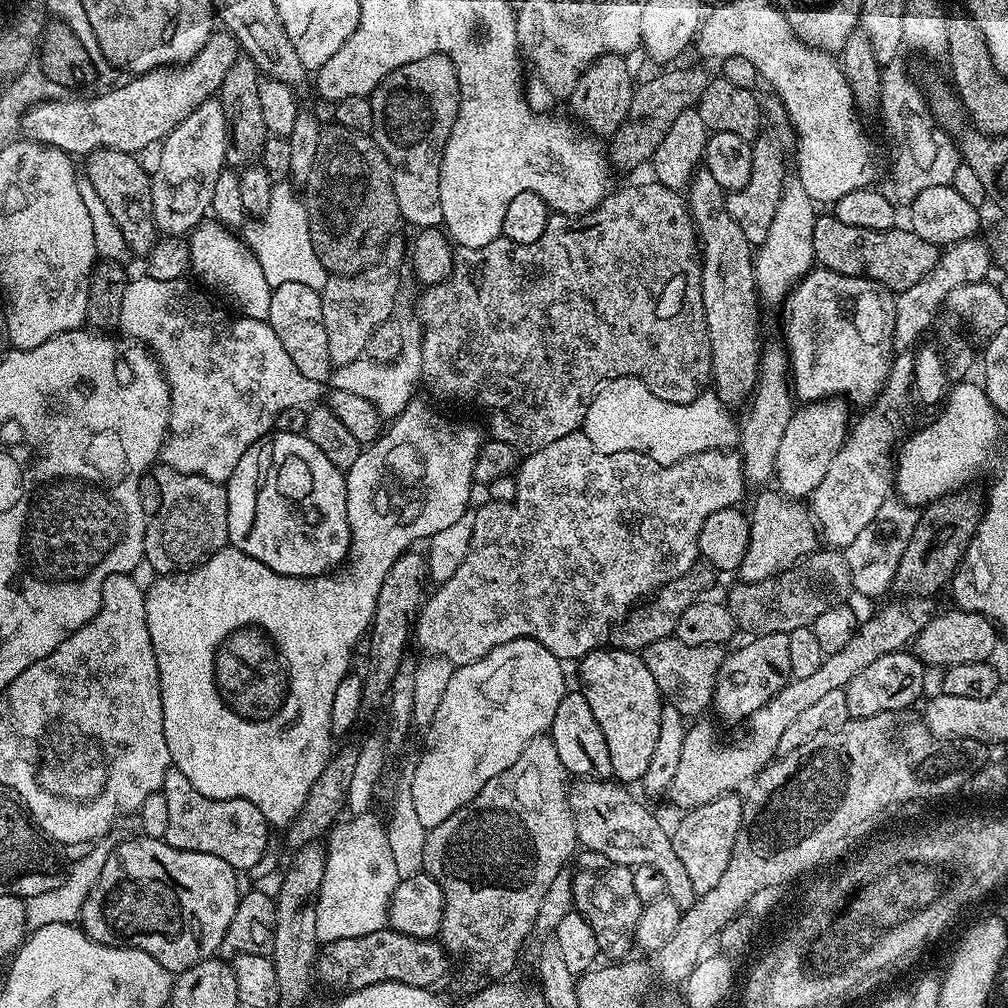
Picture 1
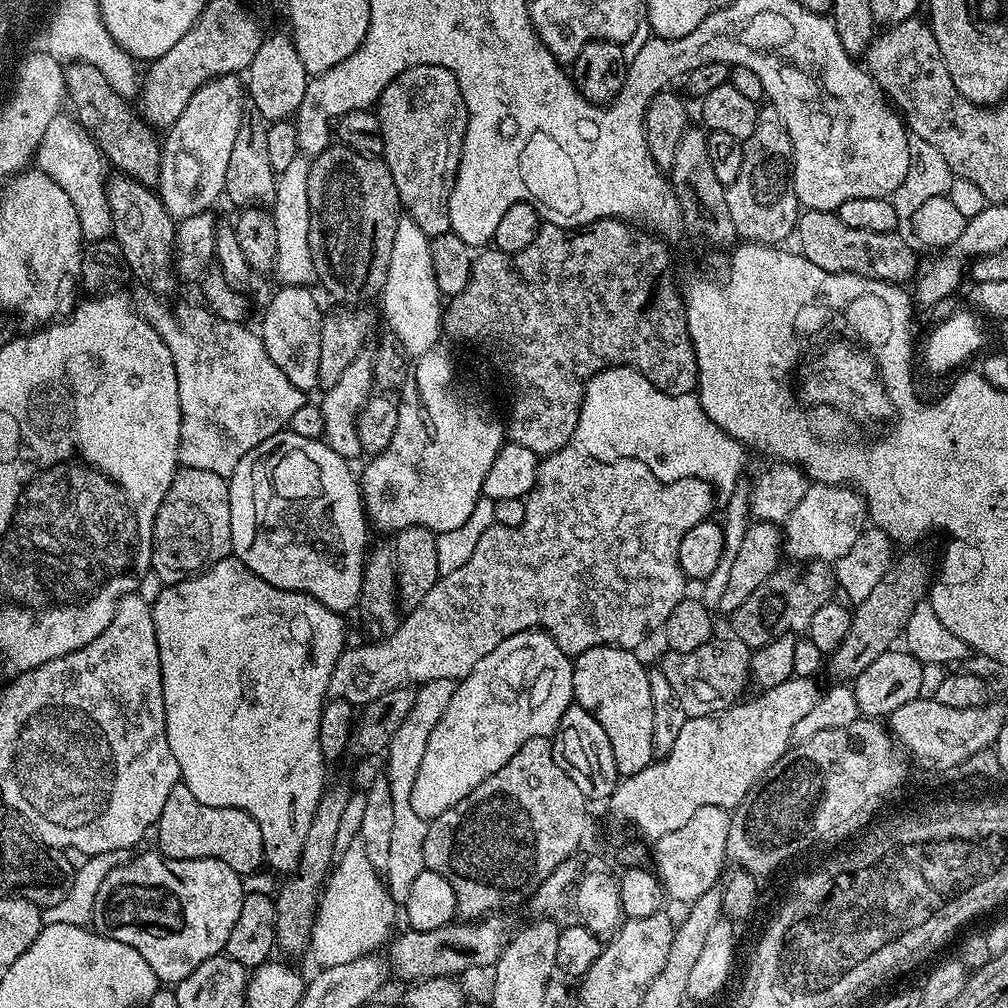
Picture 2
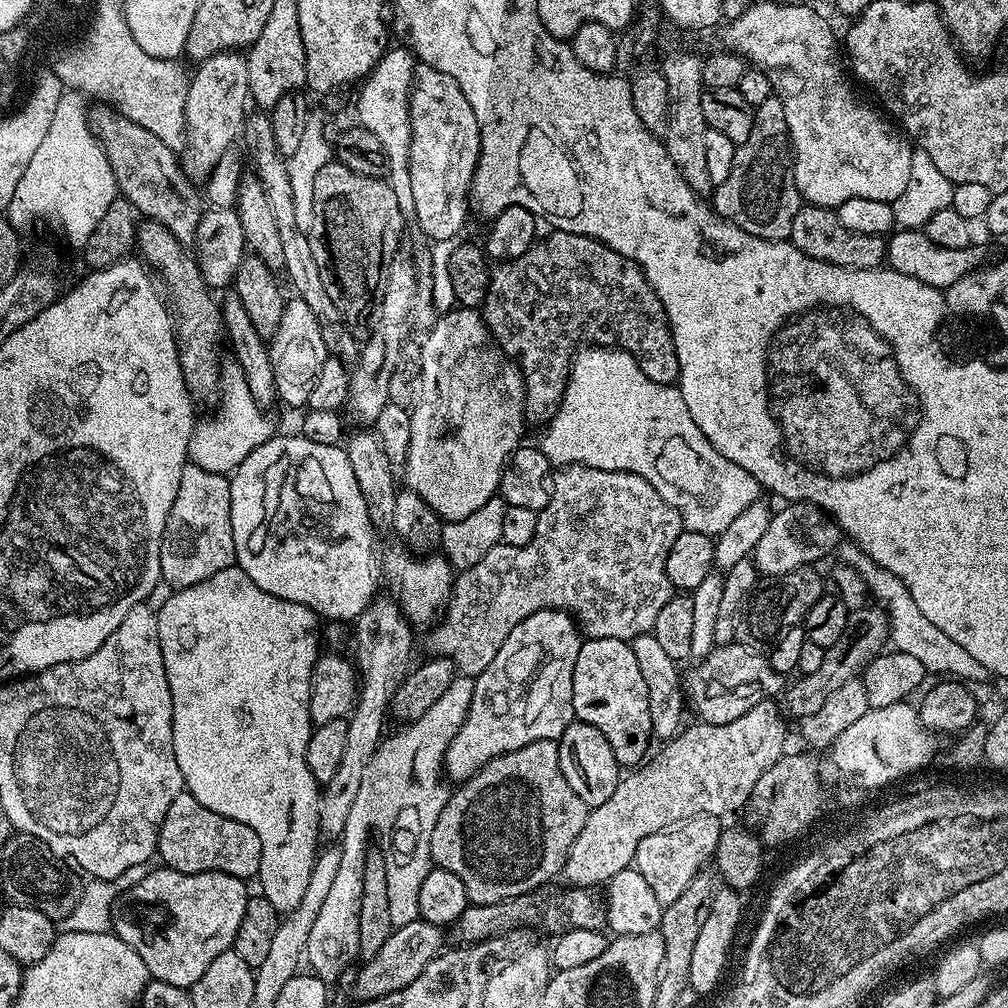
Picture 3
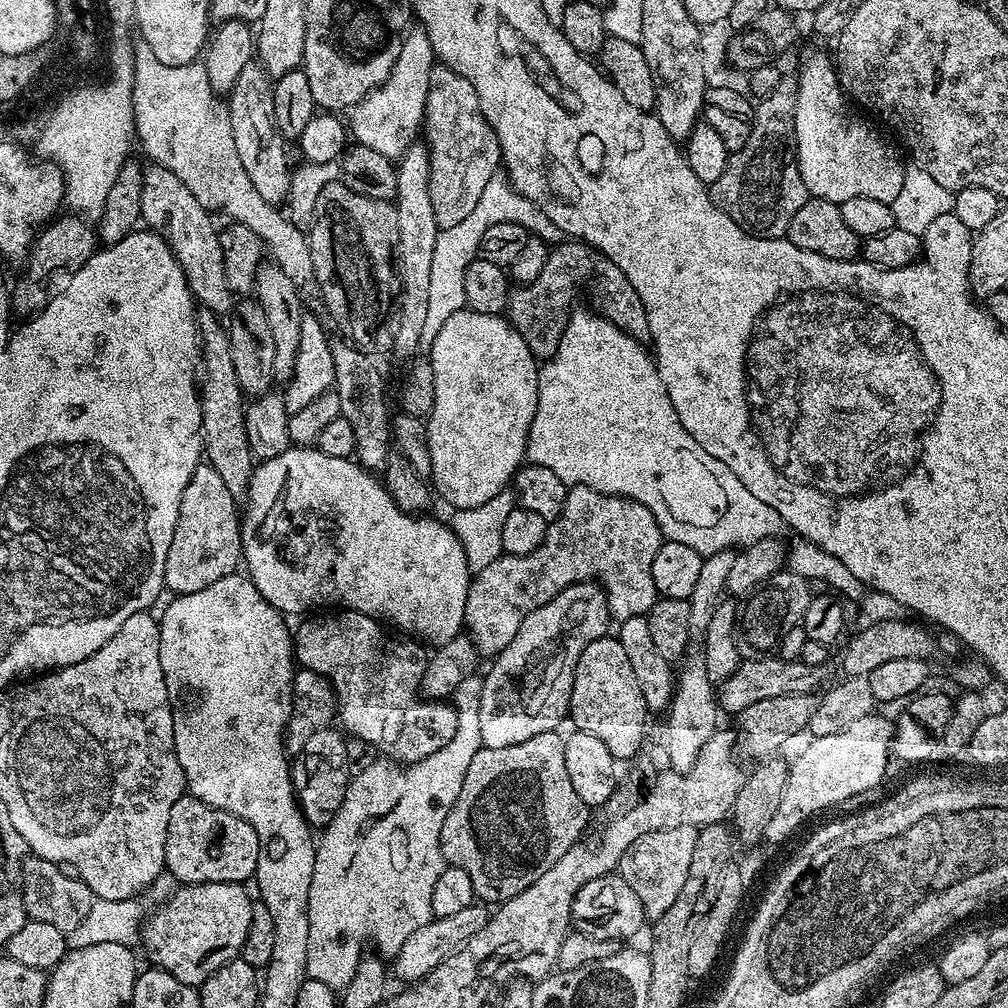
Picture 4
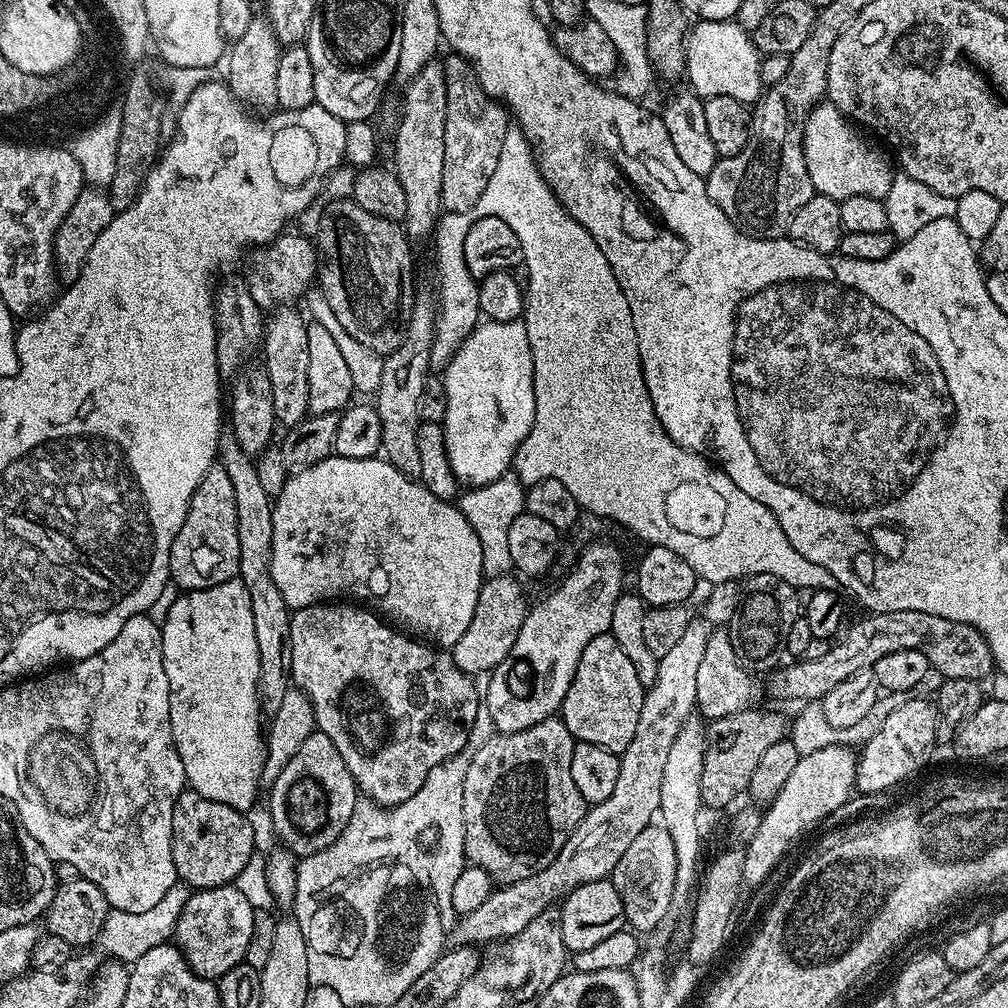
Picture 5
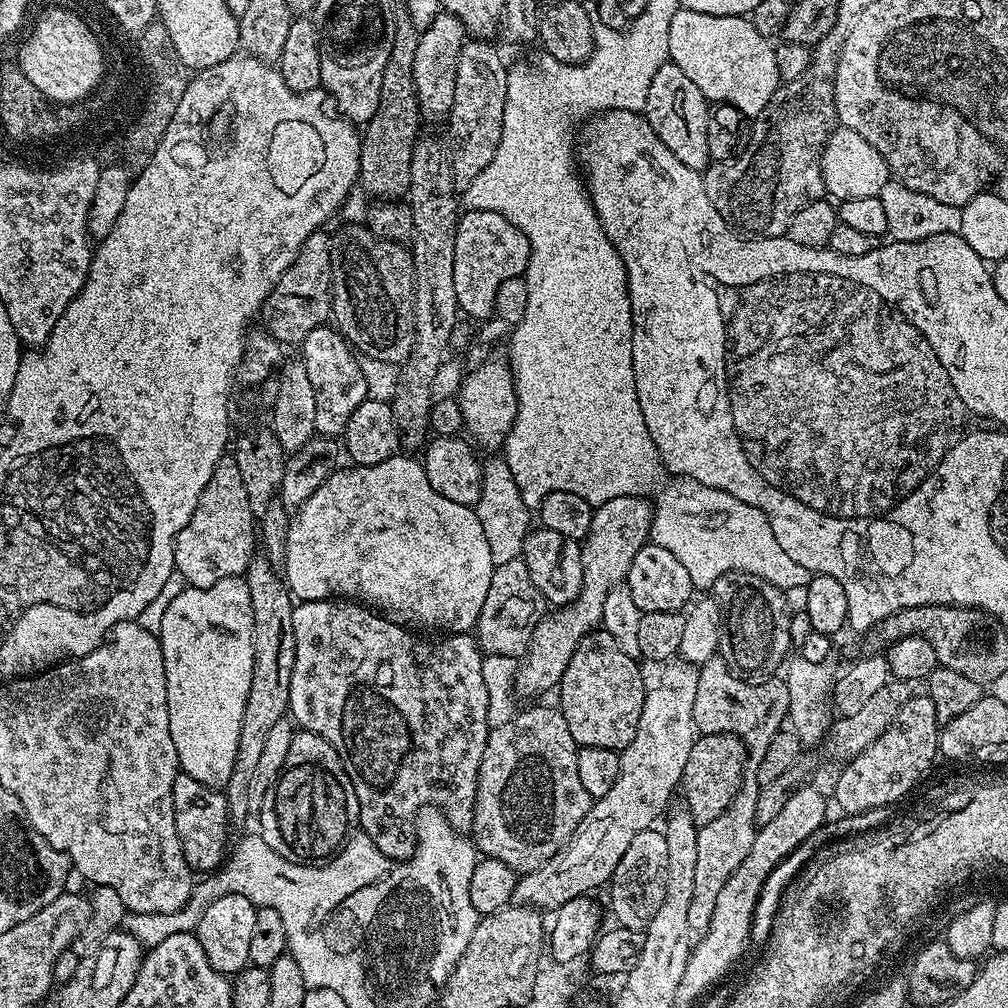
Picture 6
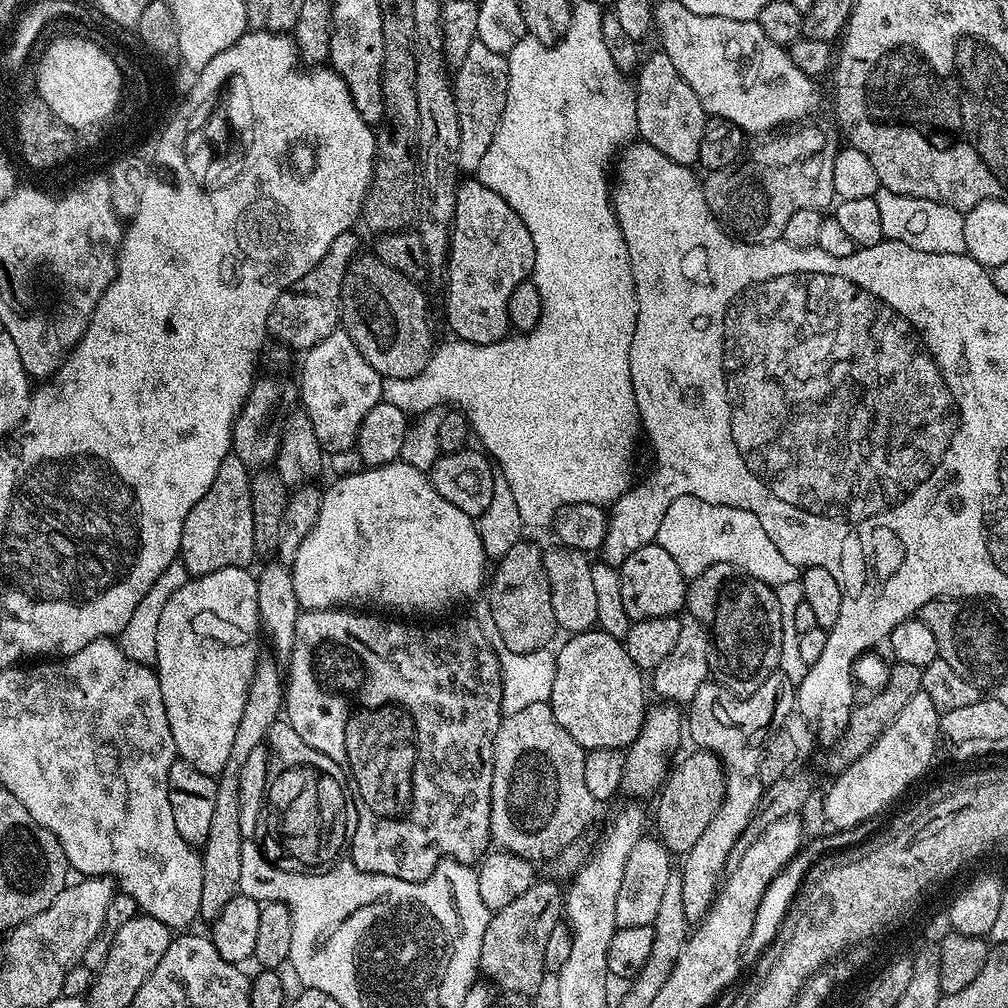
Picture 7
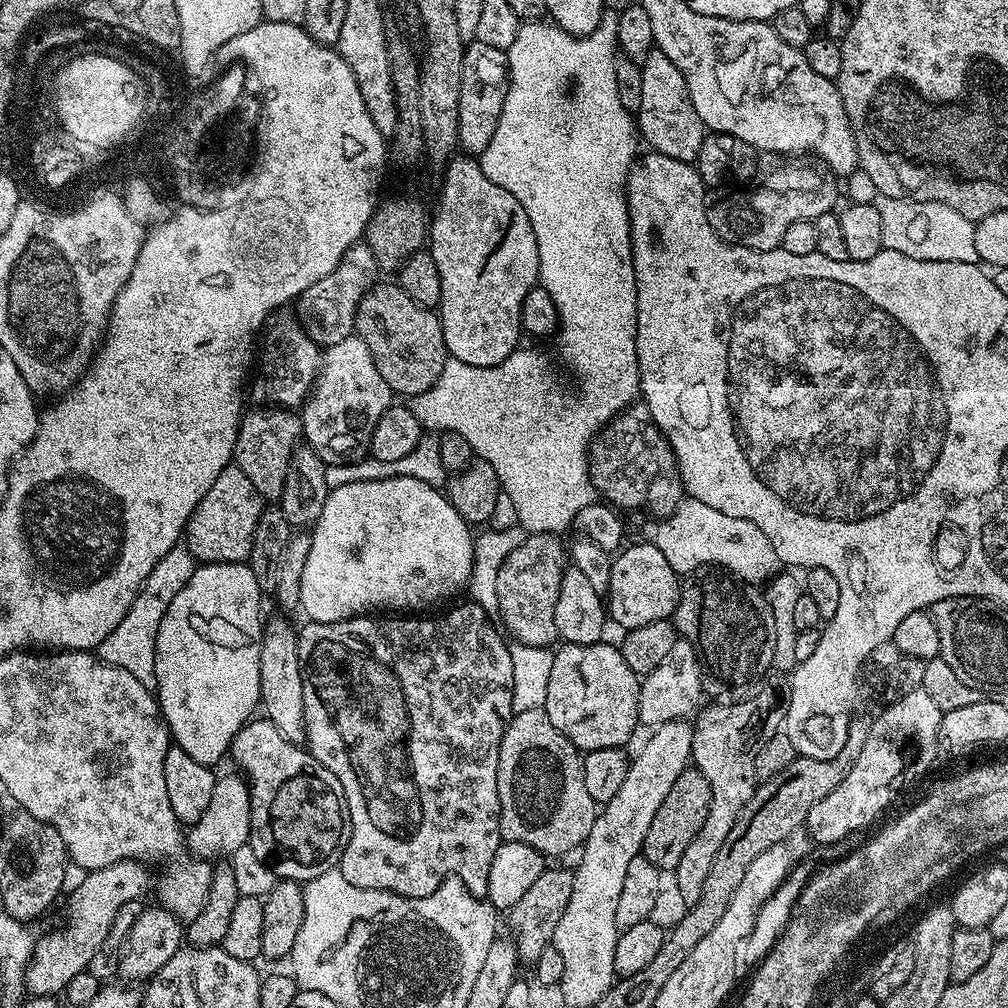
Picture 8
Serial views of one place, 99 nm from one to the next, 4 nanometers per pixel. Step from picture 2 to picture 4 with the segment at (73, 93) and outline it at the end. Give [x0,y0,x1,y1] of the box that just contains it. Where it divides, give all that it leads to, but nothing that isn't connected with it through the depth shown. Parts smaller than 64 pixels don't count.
[141,163,234,314]

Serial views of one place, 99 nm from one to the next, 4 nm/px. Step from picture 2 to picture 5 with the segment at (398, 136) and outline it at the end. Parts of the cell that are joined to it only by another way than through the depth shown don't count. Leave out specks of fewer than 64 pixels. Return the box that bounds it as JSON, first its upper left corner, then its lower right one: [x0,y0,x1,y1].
[440,54,510,212]

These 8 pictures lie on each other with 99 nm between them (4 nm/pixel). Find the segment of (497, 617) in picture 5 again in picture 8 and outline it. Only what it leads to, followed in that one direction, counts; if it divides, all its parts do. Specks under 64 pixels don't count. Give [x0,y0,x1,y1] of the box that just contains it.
[498,532,566,648]

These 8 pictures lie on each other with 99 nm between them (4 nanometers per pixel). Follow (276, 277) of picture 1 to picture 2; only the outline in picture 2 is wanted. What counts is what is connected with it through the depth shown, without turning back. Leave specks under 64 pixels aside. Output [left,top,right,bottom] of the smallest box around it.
[271,157,317,287]

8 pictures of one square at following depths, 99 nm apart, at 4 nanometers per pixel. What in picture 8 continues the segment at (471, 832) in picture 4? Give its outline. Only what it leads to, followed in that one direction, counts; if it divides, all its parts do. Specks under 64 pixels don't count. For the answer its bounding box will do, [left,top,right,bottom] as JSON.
[498,708,598,858]

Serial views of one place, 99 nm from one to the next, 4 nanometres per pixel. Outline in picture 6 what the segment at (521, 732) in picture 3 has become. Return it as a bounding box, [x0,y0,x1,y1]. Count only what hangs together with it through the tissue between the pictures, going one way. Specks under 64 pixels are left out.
[515,496,654,696]

